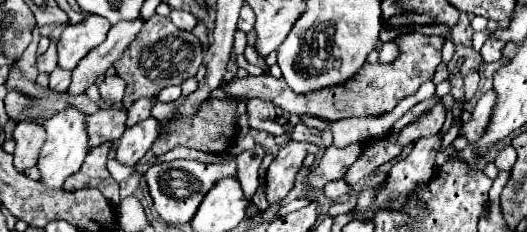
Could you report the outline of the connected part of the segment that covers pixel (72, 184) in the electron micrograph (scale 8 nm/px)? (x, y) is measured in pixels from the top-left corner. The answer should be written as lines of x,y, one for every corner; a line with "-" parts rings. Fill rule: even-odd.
103,143
95,149
91,149
85,157
83,167
71,175
71,179
67,179
67,183
63,185
63,189
85,189
85,187
95,187
99,189
109,203
113,203
115,207
119,205
119,183
111,177
111,173
107,171
107,153
113,147
113,143

